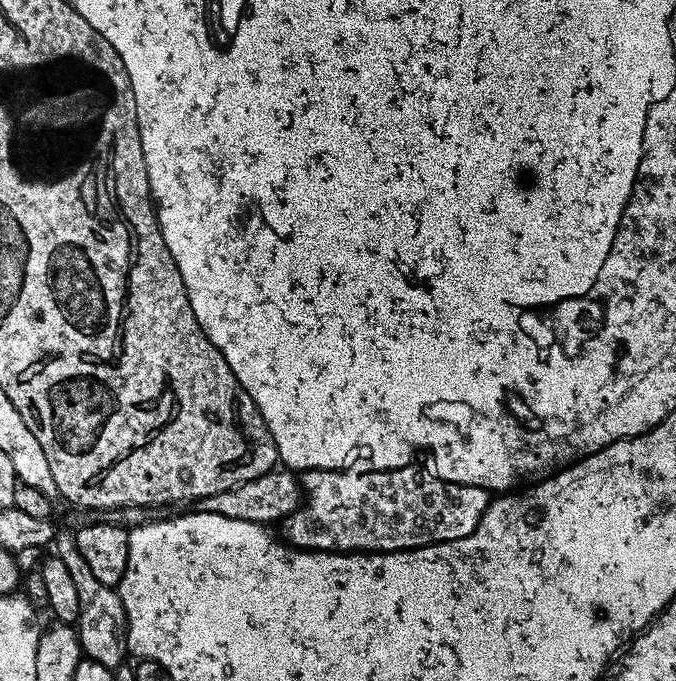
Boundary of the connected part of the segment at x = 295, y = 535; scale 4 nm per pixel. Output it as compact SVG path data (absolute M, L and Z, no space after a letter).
M419 467L387 468L385 472L342 472L340 470L322 470L315 468L303 473L299 477L300 487L303 492L303 500L299 508L296 508L291 516L282 521L284 533L283 539L294 548L310 552L405 552L408 548L421 548L427 544L441 544L458 538L466 538L466 534L474 534L478 522L482 522L482 514L486 514L490 503L488 489L473 484L455 484L449 480L439 480L436 476L425 474Z

